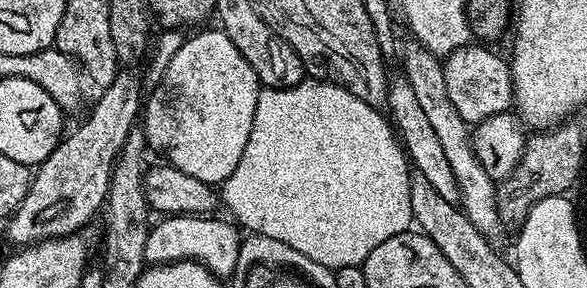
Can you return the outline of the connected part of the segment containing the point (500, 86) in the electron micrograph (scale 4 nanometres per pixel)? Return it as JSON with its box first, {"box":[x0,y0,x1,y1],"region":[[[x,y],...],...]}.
{"box":[443,42,513,126],"region":[[[470,42],[464,48],[456,48],[443,60],[447,94],[451,94],[451,102],[455,105],[455,110],[459,110],[459,118],[463,118],[470,126],[482,124],[487,118],[513,108],[513,75],[509,69],[509,60],[506,57],[496,56],[489,48],[492,47]]]}

